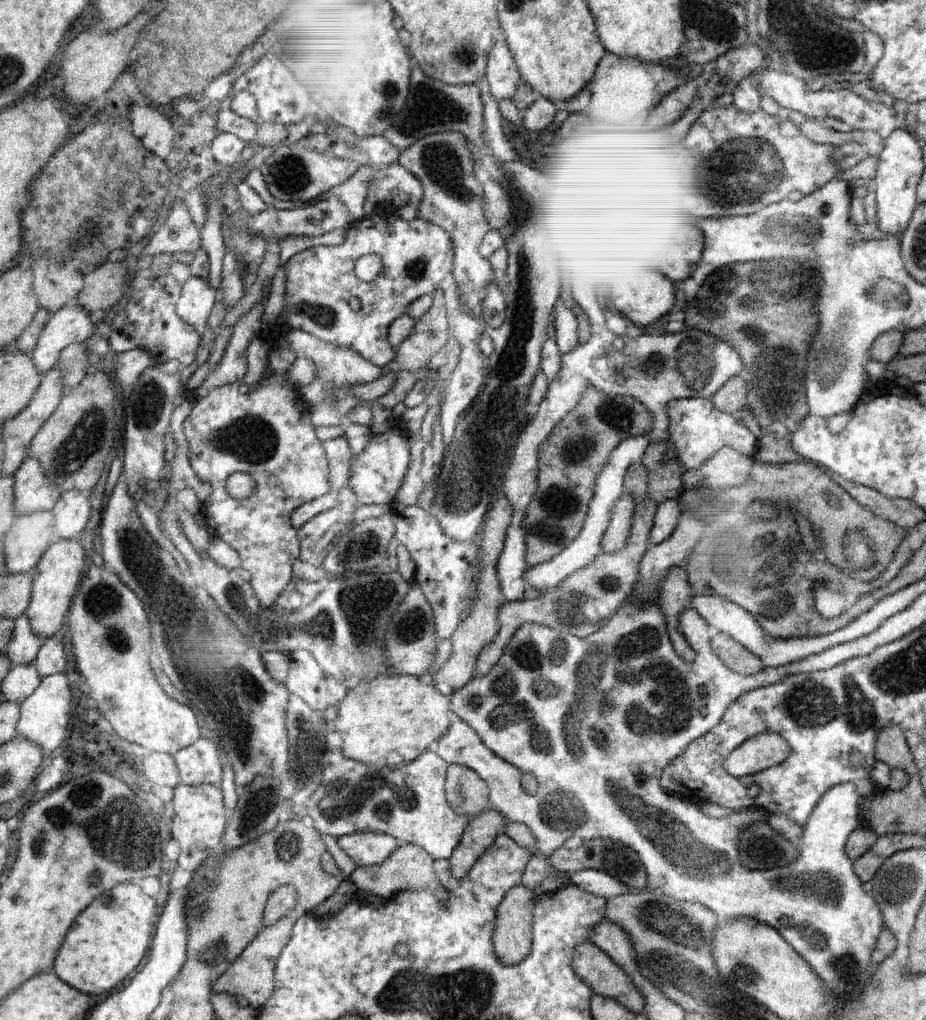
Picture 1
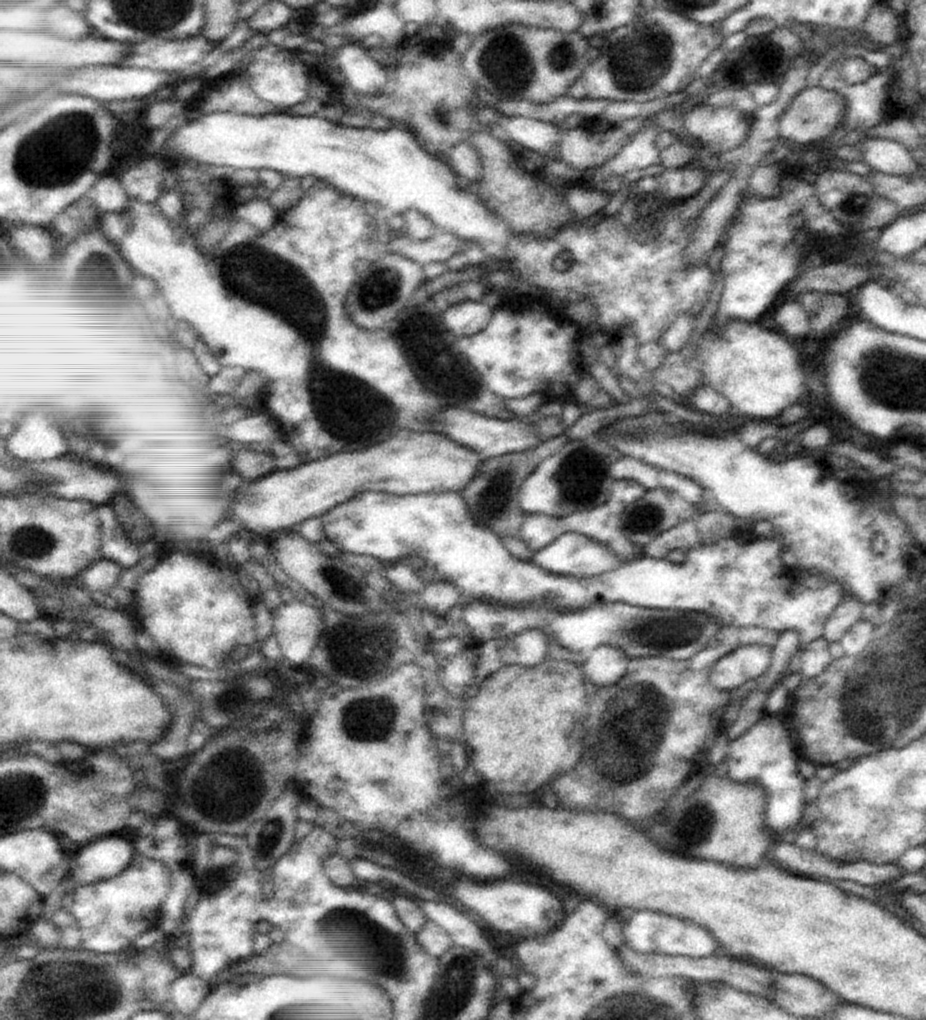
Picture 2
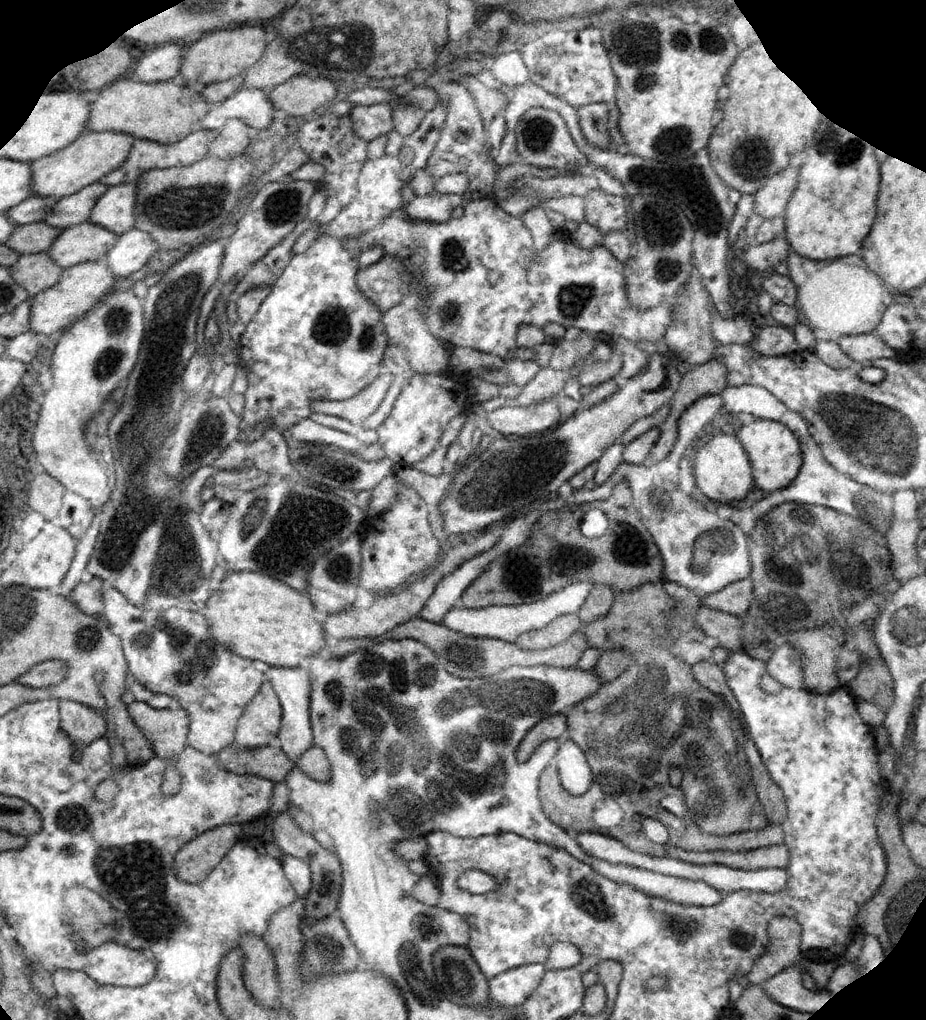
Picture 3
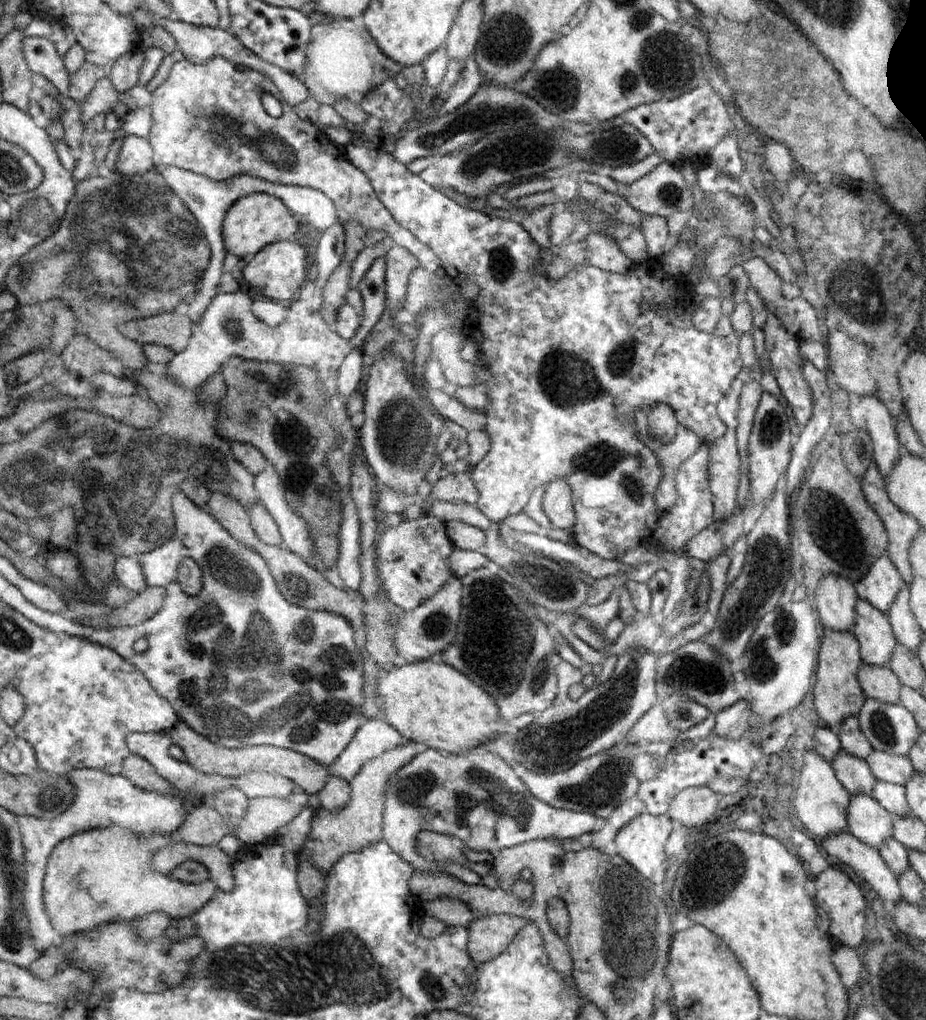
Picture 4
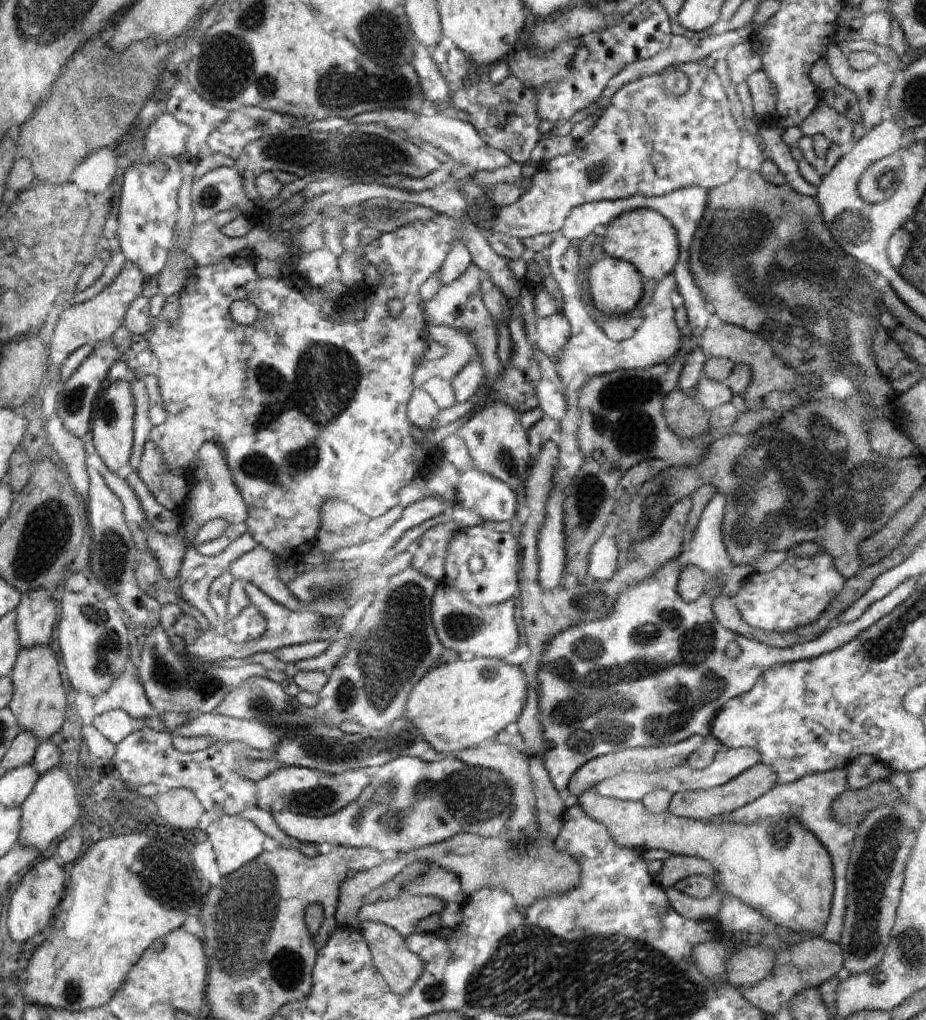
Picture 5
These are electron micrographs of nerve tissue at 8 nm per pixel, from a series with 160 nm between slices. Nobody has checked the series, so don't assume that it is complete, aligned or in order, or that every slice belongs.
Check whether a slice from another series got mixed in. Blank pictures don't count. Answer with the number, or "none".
2

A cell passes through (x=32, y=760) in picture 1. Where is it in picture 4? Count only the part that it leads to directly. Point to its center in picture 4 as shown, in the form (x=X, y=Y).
(x=861, y=858)

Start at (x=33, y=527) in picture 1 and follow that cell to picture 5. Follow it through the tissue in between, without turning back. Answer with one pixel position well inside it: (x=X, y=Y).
(x=0, y=647)

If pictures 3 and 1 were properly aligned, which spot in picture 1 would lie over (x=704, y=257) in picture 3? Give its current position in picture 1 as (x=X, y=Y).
(x=489, y=152)

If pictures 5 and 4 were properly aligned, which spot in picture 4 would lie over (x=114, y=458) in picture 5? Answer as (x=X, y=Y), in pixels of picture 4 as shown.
(x=773, y=458)

